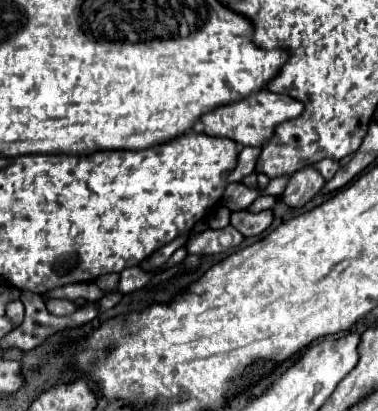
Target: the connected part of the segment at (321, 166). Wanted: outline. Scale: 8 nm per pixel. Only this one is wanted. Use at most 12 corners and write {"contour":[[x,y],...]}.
{"contour":[[323,159],[313,167],[325,177],[333,179],[339,169],[339,161]]}

